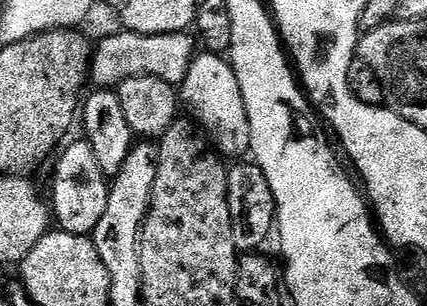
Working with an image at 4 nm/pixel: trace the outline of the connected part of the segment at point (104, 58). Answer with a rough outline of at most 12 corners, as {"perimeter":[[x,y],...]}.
{"perimeter":[[118,31],[96,41],[91,80],[180,86],[199,52],[188,31]]}

